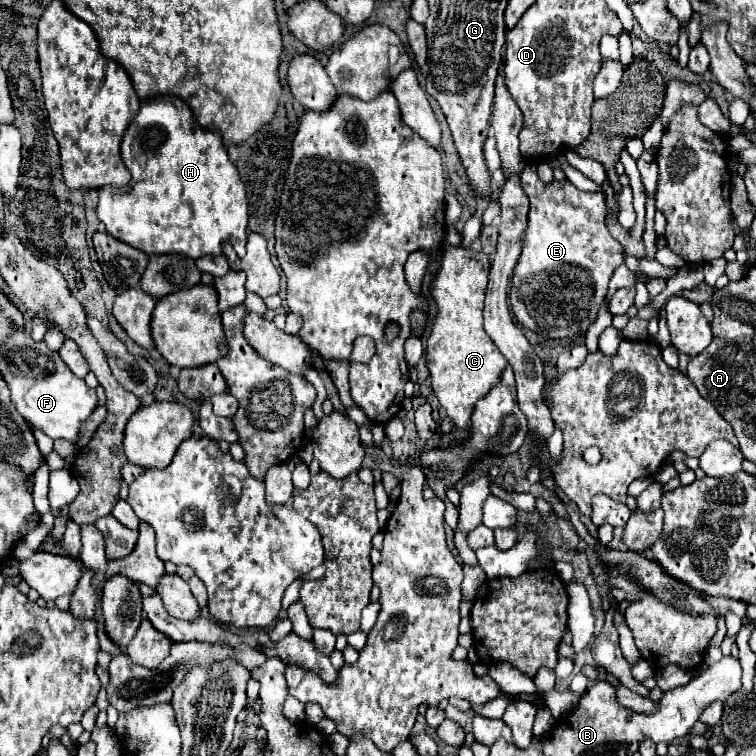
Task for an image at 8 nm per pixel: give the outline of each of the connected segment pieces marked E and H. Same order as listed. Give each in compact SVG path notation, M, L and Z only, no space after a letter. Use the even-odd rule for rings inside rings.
M526 164L526 168L520 174L520 184L530 200L530 212L528 212L528 228L524 234L522 254L520 254L520 260L516 262L512 284L508 290L512 312L524 328L536 334L542 334L546 338L580 336L596 320L598 308L608 294L608 282L612 278L612 272L624 262L622 246L610 236L604 224L604 218L606 218L604 196L600 192L582 192L568 180L562 180L562 182L554 180L546 184L538 178L534 164ZM578 298L582 298L584 302L578 304Z
M160 96L160 100L148 100L148 104L142 102L122 136L120 156L124 166L130 170L132 180L120 190L108 186L100 188L98 218L104 222L108 234L146 254L180 252L196 260L208 254L222 254L222 242L230 240L236 254L244 256L248 226L248 200L244 182L240 180L238 168L228 158L220 132L200 128L194 122L192 110L180 98Z

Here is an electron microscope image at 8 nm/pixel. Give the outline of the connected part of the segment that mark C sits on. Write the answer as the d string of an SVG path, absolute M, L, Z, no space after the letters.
M444 246L440 268L428 284L430 296L436 302L436 316L426 336L426 368L430 372L434 394L458 428L470 426L474 404L500 380L500 372L508 364L484 332L482 312L488 270L490 260L486 252L476 252L464 246Z

